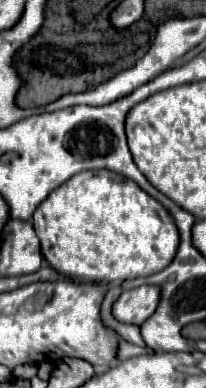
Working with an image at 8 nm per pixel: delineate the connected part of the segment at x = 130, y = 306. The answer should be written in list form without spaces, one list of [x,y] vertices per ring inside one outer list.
[[[143,285],[131,291],[123,291],[113,303],[113,317],[121,323],[141,325],[159,303],[159,289],[153,285]]]

